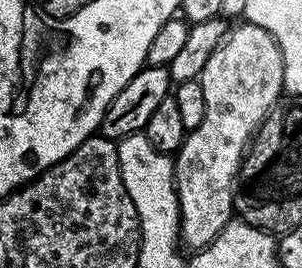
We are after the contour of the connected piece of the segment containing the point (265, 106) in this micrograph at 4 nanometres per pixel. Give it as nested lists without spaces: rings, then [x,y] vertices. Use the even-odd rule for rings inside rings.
[[[241,25],[235,30],[233,27],[216,52],[208,56],[208,64],[204,64],[200,75],[204,88],[204,120],[200,120],[195,130],[187,133],[174,158],[174,185],[178,188],[178,233],[181,245],[191,246],[189,249],[194,252],[203,246],[211,246],[216,236],[220,236],[222,229],[235,217],[234,195],[238,169],[242,166],[252,136],[258,133],[258,125],[284,94],[284,64],[276,40],[264,32],[264,28]]]

